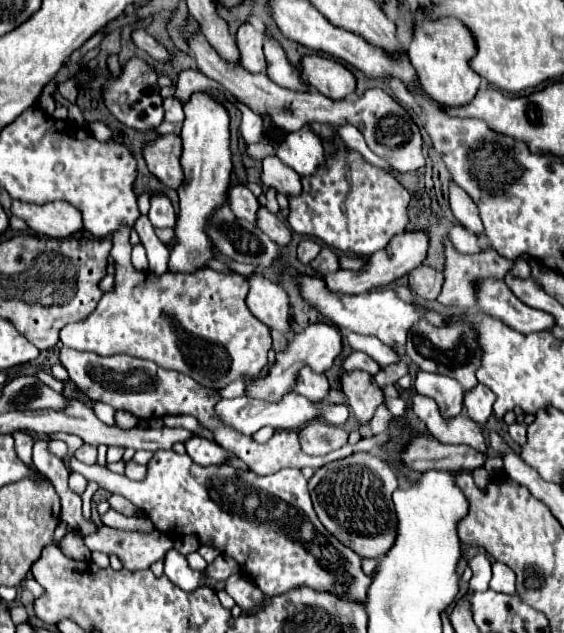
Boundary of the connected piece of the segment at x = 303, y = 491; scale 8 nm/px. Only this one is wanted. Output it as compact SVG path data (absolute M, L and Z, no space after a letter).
M156 451L152 461L148 463L148 473L144 481L130 481L126 475L116 475L108 467L102 467L98 463L86 465L78 459L70 459L70 469L84 475L88 481L98 483L102 489L130 499L138 509L146 513L146 517L154 523L158 531L172 537L194 535L198 537L200 545L218 547L220 553L232 557L240 565L240 571L248 575L268 599L306 585L314 591L336 593L344 601L366 601L370 577L362 571L362 557L356 555L350 547L342 545L318 521L310 501L306 479L298 469L282 469L274 475L260 477L252 471L234 469L230 465L194 465L188 455L178 455L174 451Z

